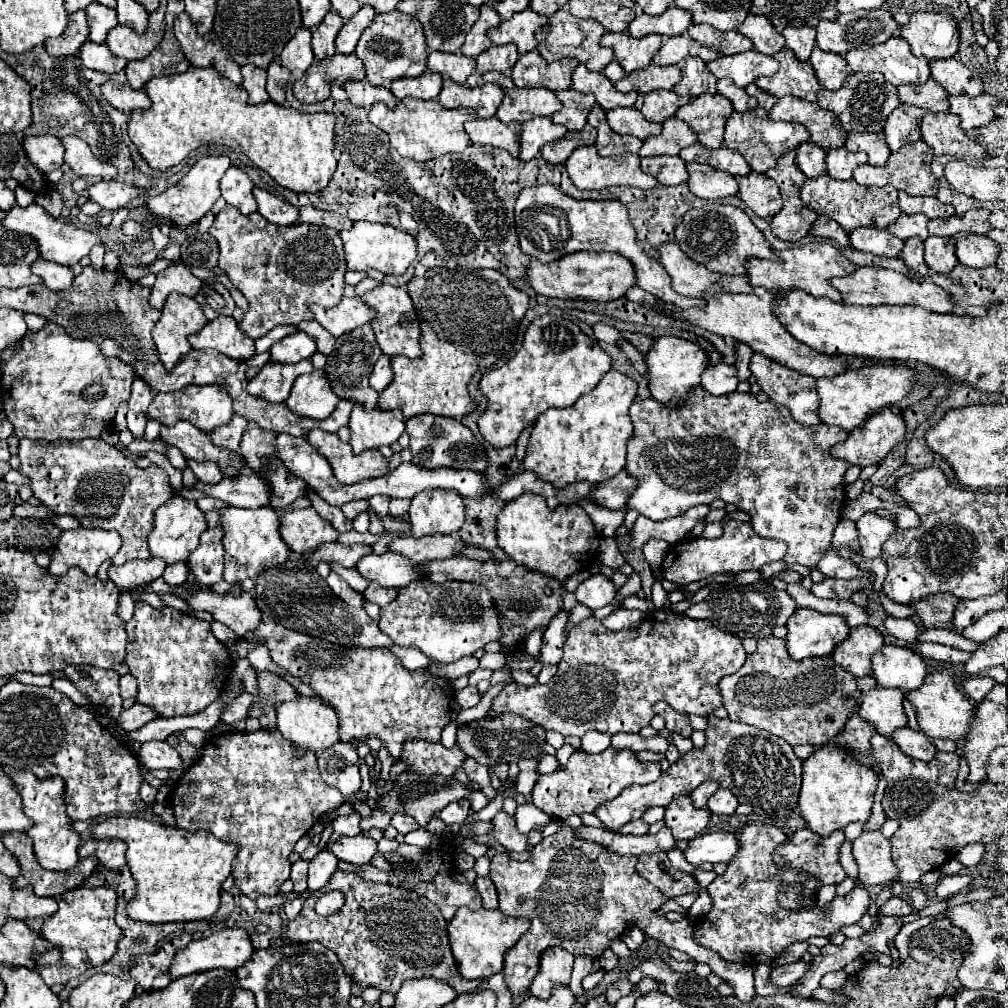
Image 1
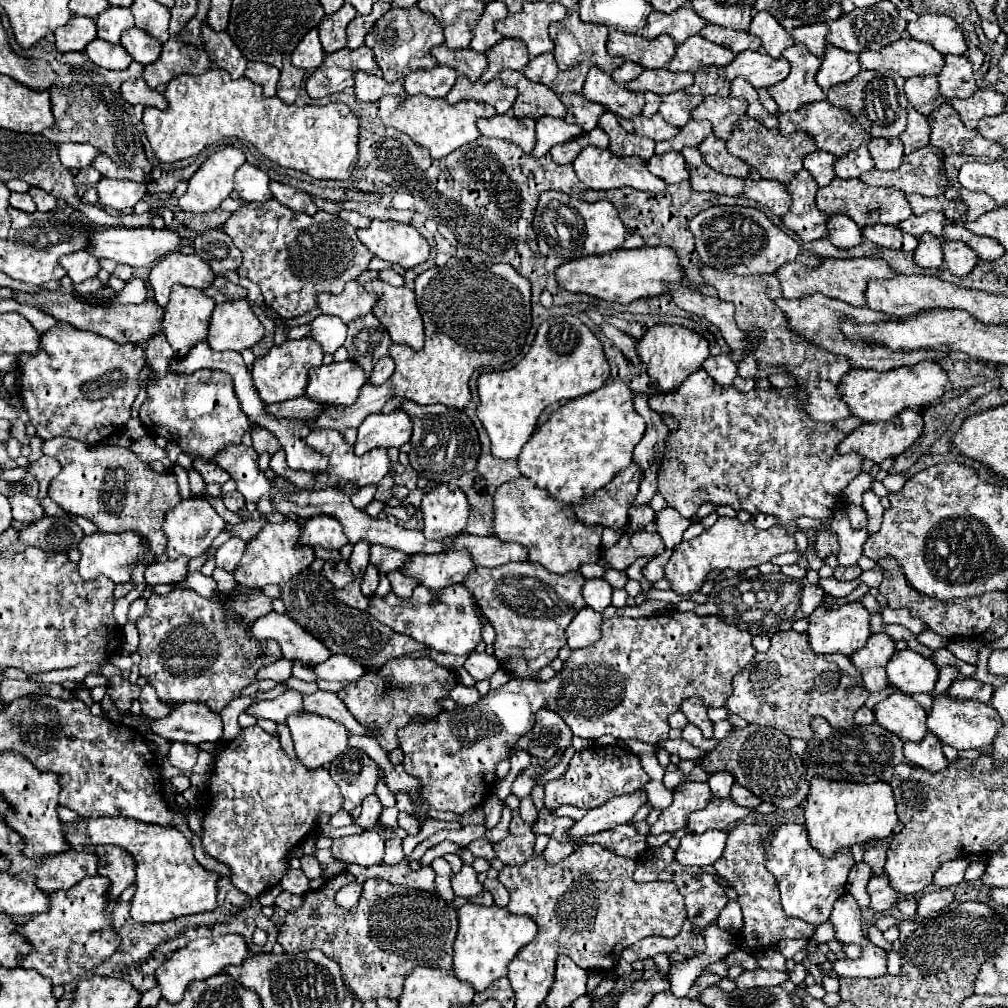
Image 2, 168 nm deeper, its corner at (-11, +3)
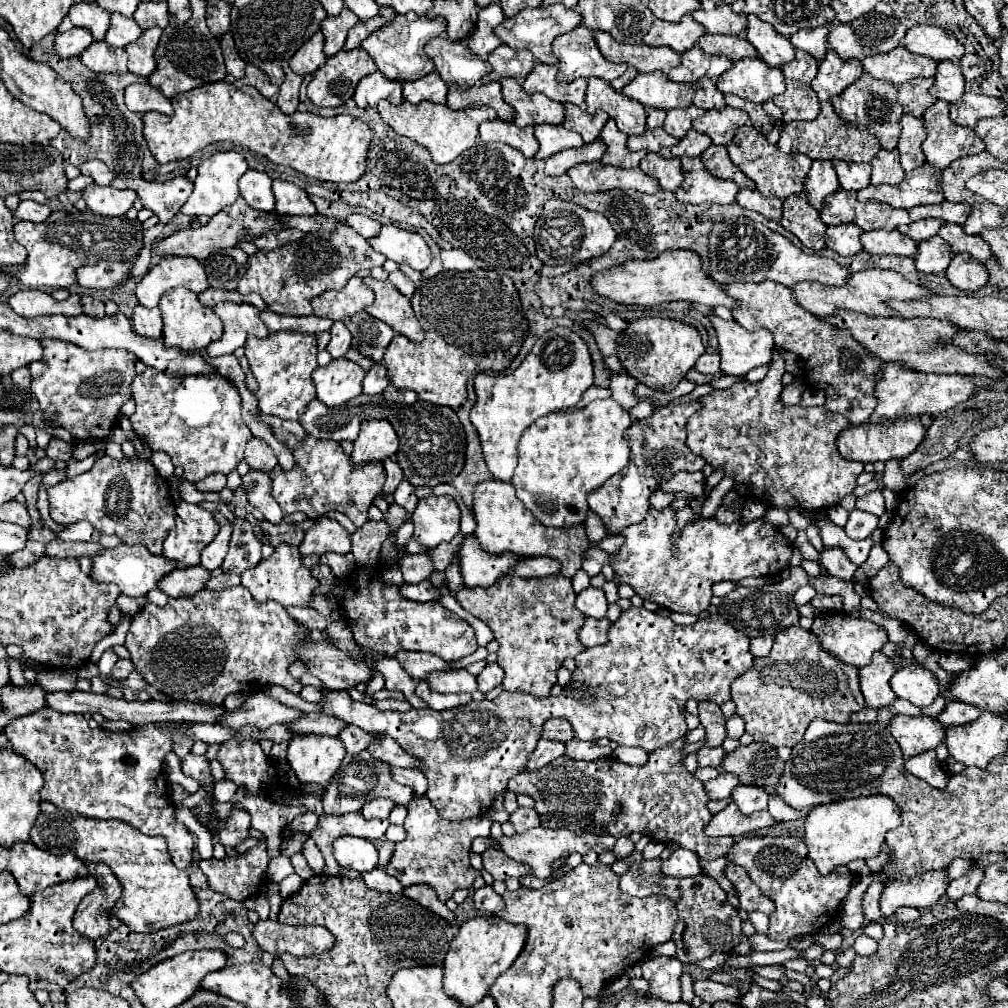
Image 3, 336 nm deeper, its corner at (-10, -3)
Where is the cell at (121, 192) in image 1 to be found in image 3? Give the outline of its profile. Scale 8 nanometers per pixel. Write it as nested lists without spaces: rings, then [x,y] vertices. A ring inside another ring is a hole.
[[[96,183],[88,185],[82,193],[84,201],[88,203],[90,211],[104,217],[118,217],[126,215],[128,209],[136,201],[134,189],[114,189],[114,187],[100,187]]]

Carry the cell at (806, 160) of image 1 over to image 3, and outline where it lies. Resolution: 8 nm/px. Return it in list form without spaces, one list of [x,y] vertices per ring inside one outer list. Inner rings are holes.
[[[816,159],[816,161],[812,163],[810,173],[806,175],[804,189],[808,191],[810,205],[816,207],[816,209],[820,209],[822,203],[824,203],[824,197],[840,189],[840,183],[838,183],[838,179],[836,179],[834,165],[832,165],[830,161]]]

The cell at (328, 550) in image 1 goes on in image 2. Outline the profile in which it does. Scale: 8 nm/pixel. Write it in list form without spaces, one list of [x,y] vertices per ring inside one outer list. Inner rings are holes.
[[[373,545],[371,547],[371,563],[383,573],[403,569],[409,559],[411,559],[411,555],[407,555],[403,551],[397,551],[397,549],[387,549],[383,545]]]

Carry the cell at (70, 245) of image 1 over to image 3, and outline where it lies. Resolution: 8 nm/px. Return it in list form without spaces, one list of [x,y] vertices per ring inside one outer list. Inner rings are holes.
[[[238,197],[236,203],[232,203],[230,207],[224,207],[218,215],[214,215],[208,225],[204,225],[204,227],[190,227],[190,229],[184,229],[184,231],[176,231],[176,233],[172,233],[172,235],[156,241],[154,253],[160,255],[160,257],[166,257],[166,255],[182,255],[182,257],[194,257],[194,259],[200,259],[202,261],[210,253],[218,251],[220,247],[234,247],[236,241],[242,237],[242,229],[244,227],[248,227],[252,231],[252,235],[262,235],[262,233],[280,231],[282,229],[276,223],[274,215],[256,211],[256,209],[248,207],[248,203],[242,197]]]

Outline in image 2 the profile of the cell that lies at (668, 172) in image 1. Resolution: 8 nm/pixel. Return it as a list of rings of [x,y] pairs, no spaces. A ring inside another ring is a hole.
[[[675,151],[663,153],[663,155],[653,155],[647,161],[647,169],[671,185],[677,185],[689,177],[683,155],[675,153]]]

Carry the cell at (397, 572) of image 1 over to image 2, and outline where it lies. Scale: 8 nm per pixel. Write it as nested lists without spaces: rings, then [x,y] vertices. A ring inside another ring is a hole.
[[[443,551],[437,555],[413,555],[411,565],[405,571],[411,577],[417,577],[421,585],[429,589],[443,589],[449,585],[463,583],[463,579],[477,569],[471,553],[461,551]]]

